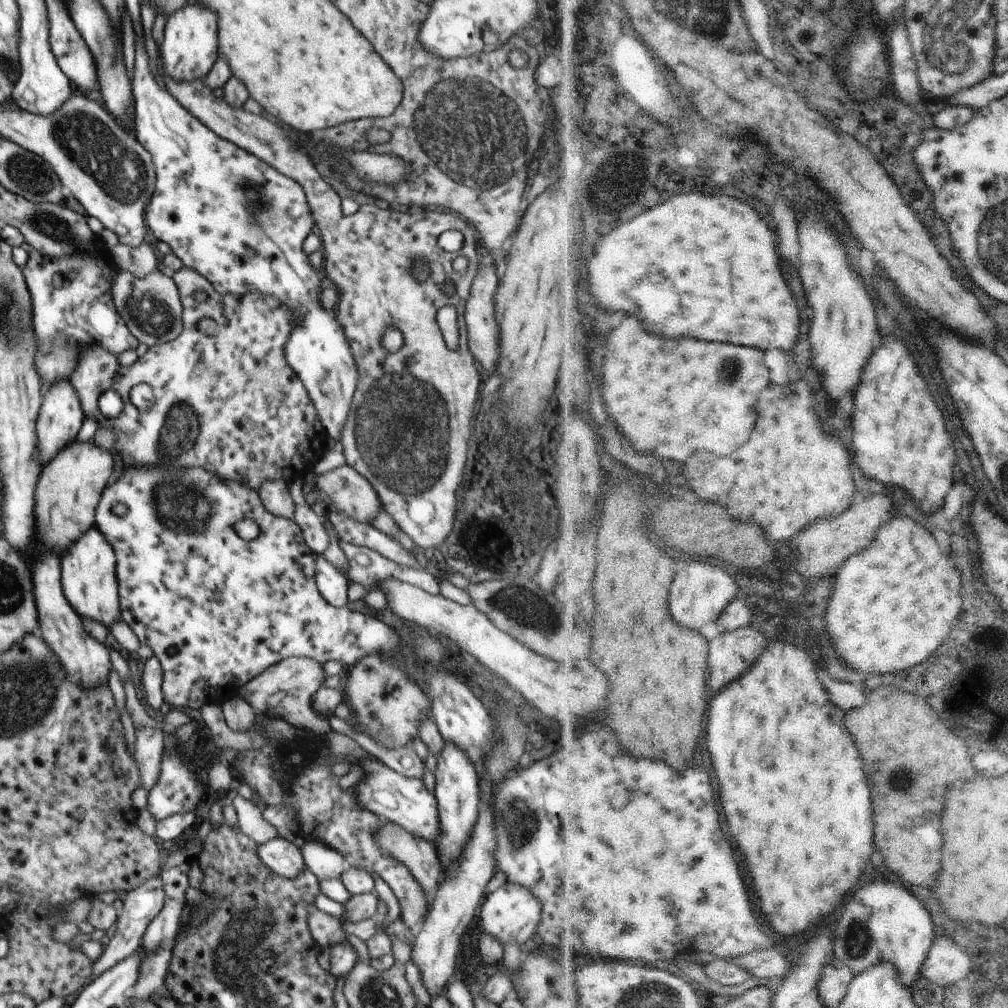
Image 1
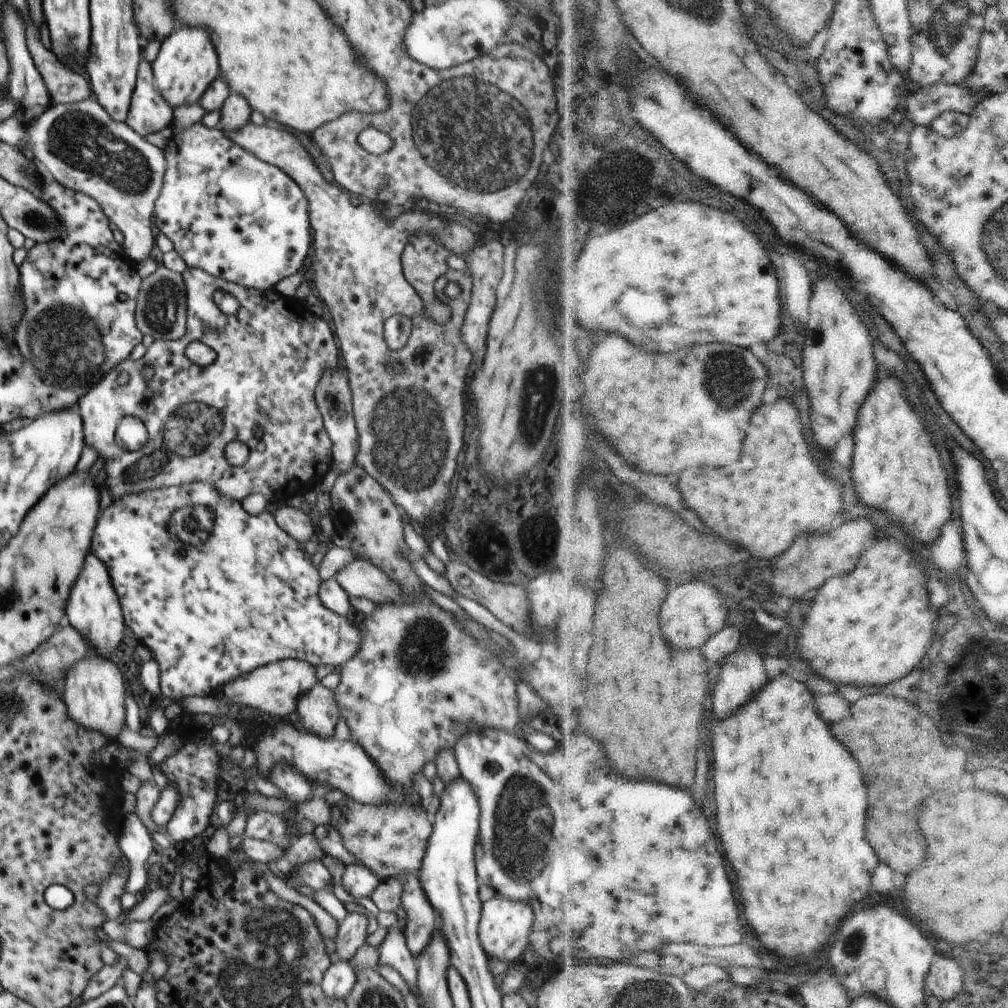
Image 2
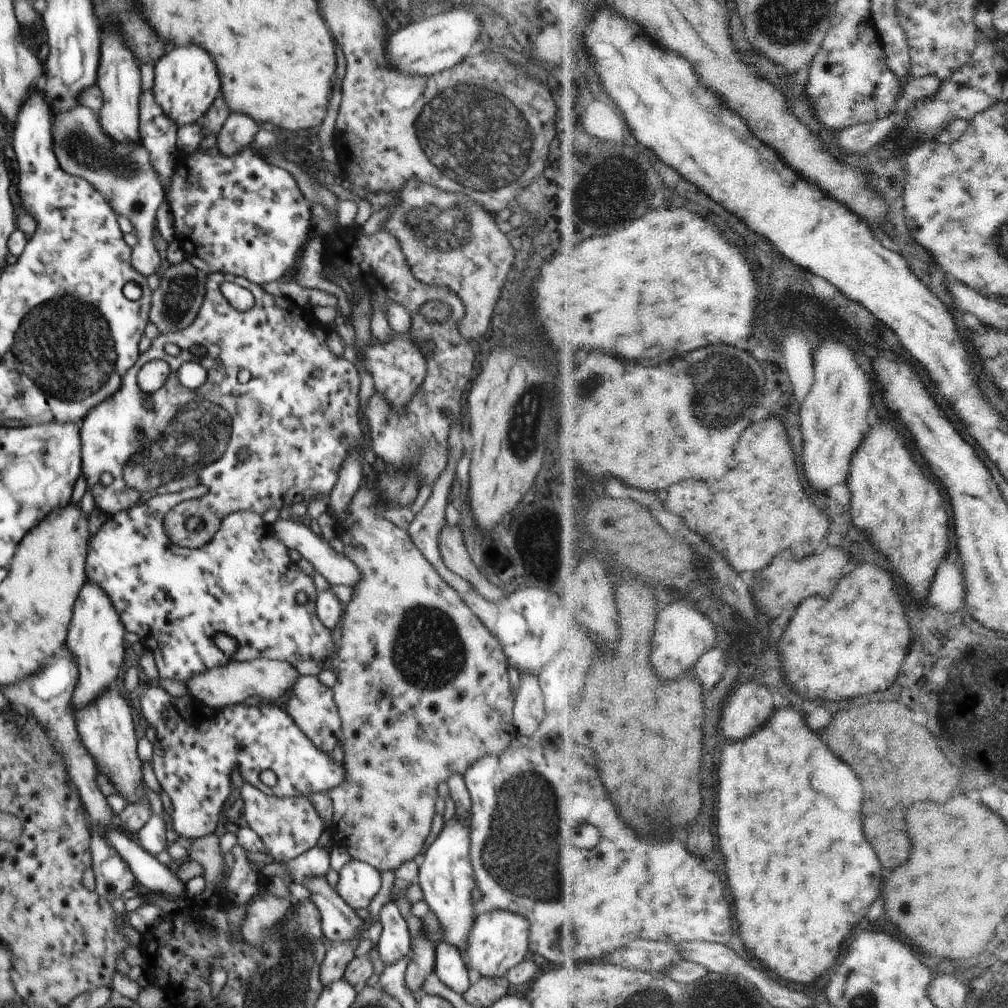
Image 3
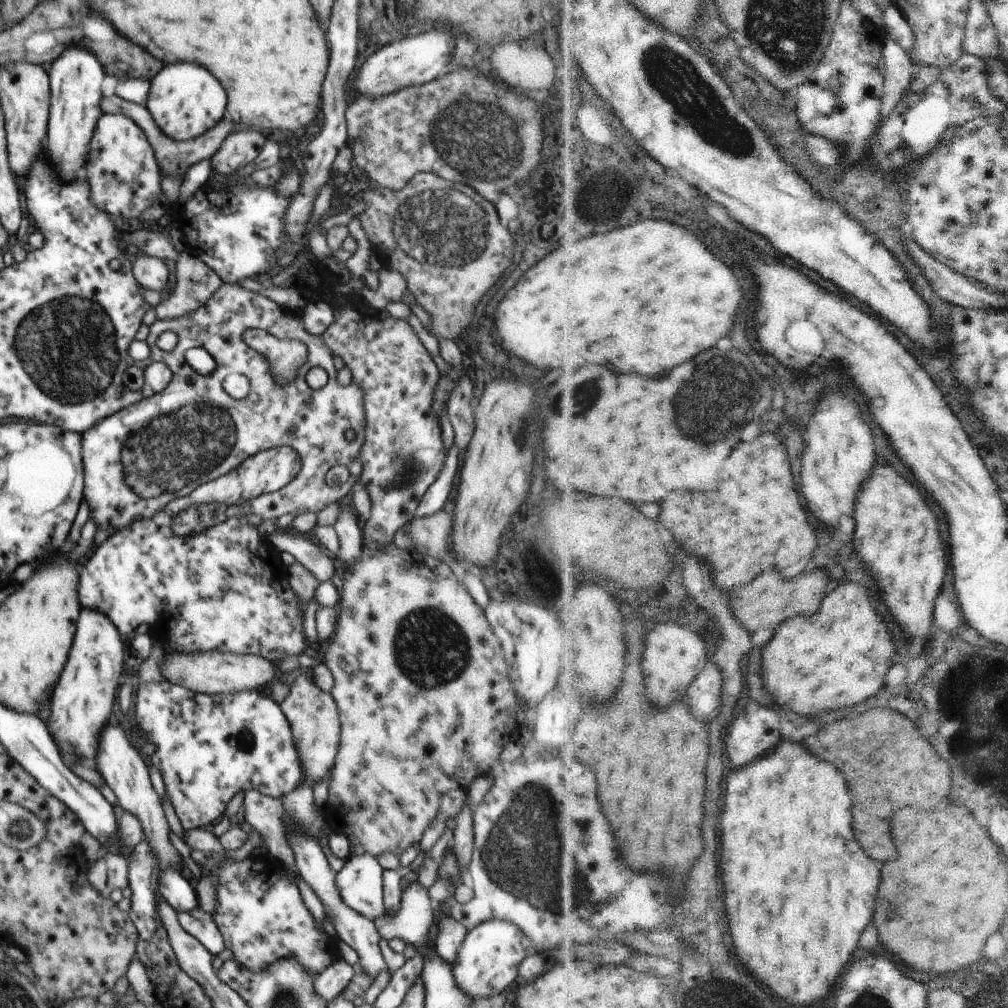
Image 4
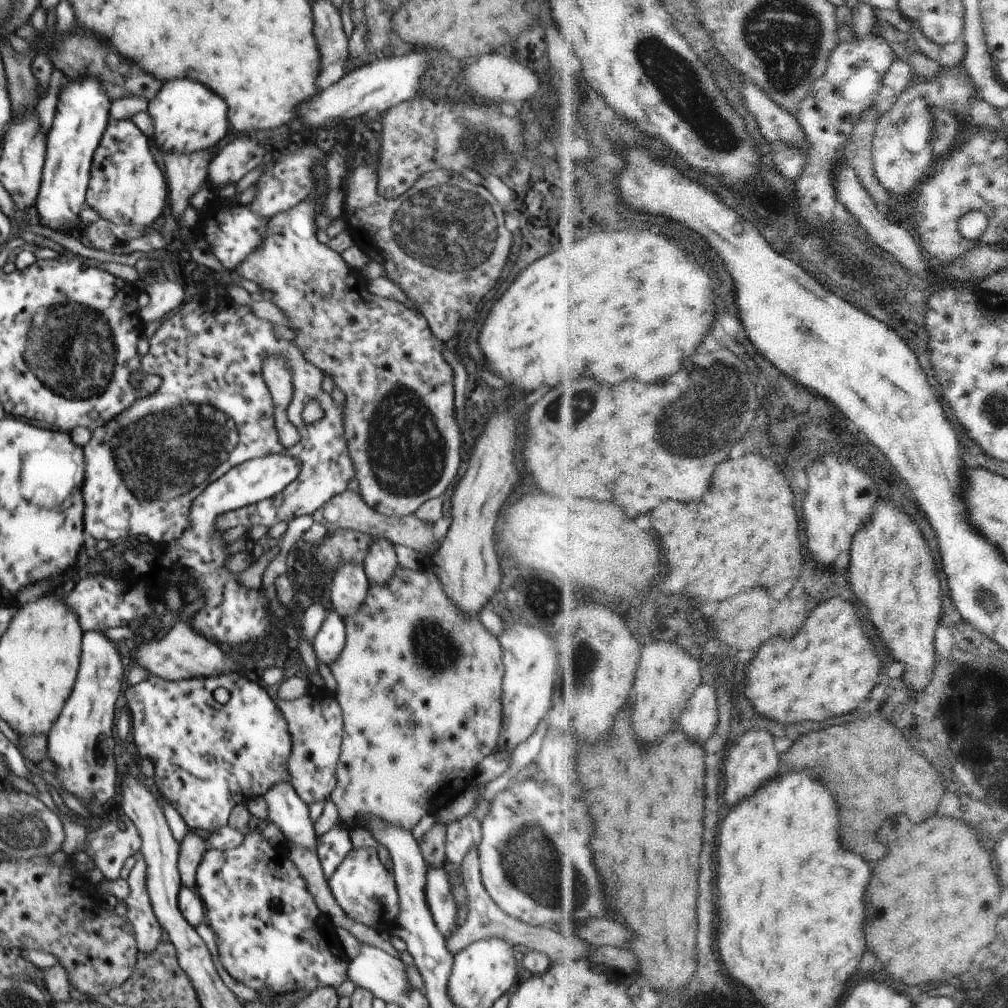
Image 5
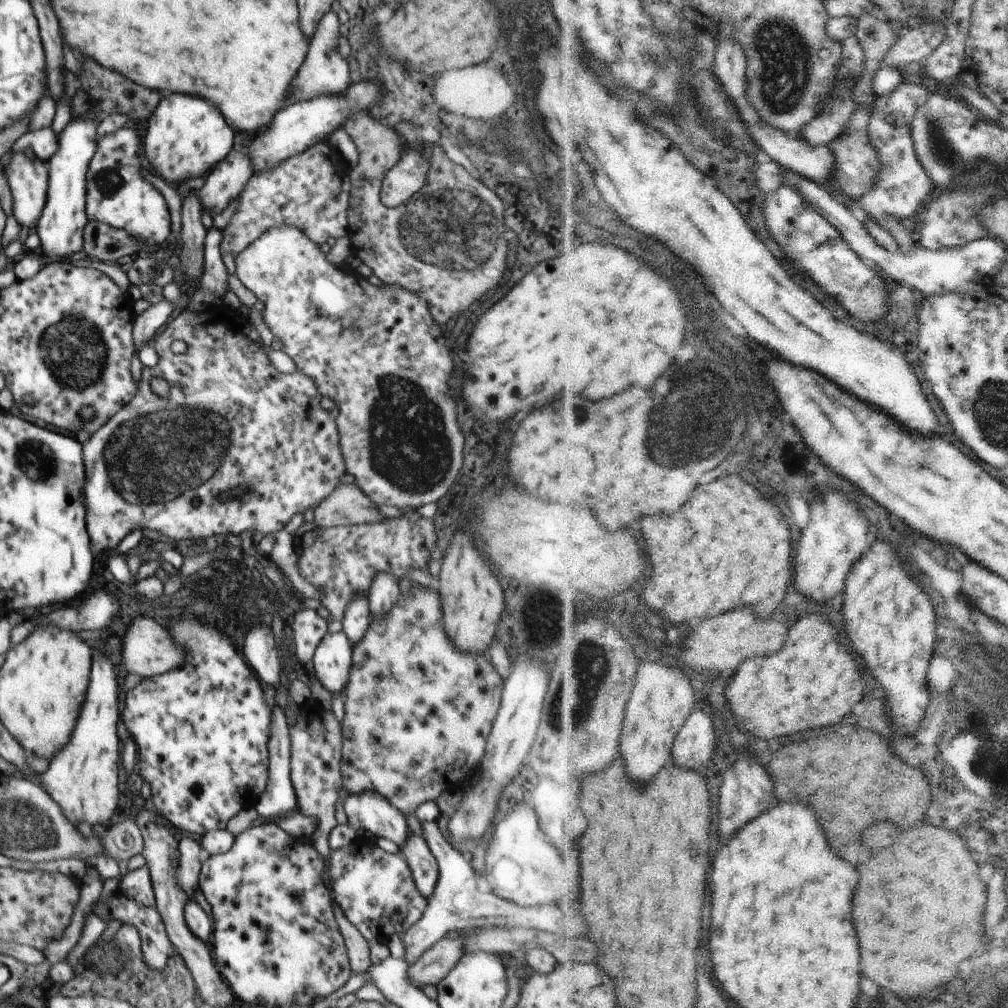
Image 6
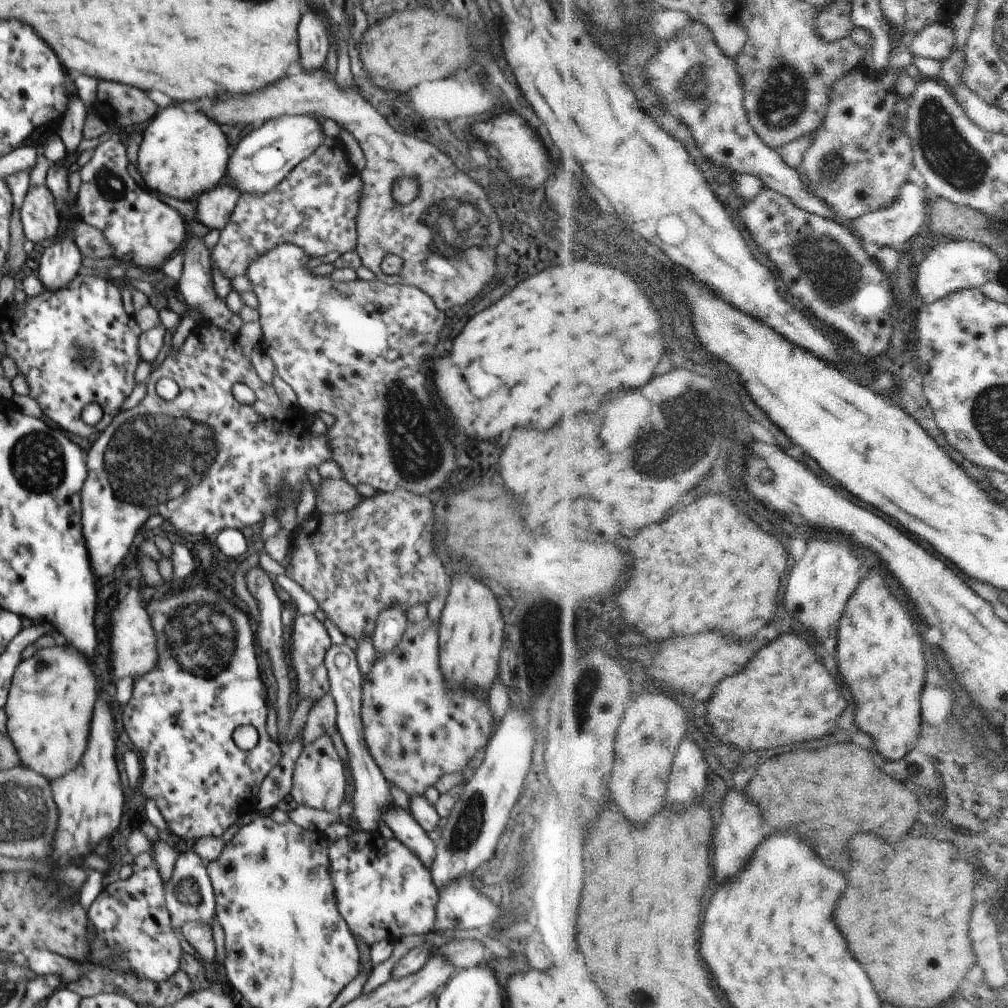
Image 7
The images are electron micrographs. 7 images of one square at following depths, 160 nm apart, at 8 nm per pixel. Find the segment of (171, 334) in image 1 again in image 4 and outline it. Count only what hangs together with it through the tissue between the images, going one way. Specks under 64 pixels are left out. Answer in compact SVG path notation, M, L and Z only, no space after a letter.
M186 251L176 261L176 283L167 300L162 300L153 309L157 320L182 318L196 312L222 286L223 281L212 268Z

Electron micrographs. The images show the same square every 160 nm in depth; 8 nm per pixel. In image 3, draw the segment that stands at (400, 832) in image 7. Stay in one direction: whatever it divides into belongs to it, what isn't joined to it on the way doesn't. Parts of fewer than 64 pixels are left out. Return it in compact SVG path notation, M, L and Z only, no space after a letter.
M440 940L435 946L435 970L438 978L450 990L463 995L473 984L473 976L456 945Z

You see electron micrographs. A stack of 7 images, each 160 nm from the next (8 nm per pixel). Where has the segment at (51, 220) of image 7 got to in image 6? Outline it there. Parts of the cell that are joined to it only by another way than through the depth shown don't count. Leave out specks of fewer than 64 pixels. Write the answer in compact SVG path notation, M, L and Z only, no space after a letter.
M20 152L4 172L13 196L12 215L21 228L36 228L46 206L48 169L43 161L37 158L36 162L29 162L24 152Z

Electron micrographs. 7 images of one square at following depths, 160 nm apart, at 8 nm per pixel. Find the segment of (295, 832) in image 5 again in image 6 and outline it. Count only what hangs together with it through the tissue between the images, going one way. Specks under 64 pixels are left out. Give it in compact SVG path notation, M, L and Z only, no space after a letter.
M275 703L271 710L271 721L269 730L269 777L267 778L266 788L262 796L259 797L258 804L255 806L258 814L264 818L280 818L288 816L289 812L298 812L298 800L295 794L295 787L291 781L291 736L289 731L288 714L278 704Z

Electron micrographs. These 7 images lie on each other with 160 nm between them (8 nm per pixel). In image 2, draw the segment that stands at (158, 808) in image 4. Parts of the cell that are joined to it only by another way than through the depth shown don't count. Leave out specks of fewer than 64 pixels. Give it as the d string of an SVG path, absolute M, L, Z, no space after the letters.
M90 652L78 661L65 676L63 701L66 703L69 717L87 731L104 735L110 742L118 742L120 729L125 725L126 708L124 694L127 677L106 656Z

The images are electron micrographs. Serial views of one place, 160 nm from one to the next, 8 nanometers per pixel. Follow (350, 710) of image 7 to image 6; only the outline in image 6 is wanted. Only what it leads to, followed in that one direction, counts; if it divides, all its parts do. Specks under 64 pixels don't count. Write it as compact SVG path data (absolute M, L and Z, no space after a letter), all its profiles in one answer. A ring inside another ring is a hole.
M339 632L326 633L314 653L315 677L331 695L341 694L344 697L352 666L352 651L348 637ZM374 791L351 794L344 802L348 822L358 833L368 830L395 842L399 848L410 834L409 819L385 796Z

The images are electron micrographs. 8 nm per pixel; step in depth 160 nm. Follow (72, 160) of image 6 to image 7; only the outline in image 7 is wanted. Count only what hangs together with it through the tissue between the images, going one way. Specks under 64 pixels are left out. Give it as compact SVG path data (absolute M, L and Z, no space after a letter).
M75 201L66 203L58 210L57 240L52 246L39 249L39 271L37 276L47 290L66 288L82 268L83 257L74 242L74 220L79 216L78 204Z

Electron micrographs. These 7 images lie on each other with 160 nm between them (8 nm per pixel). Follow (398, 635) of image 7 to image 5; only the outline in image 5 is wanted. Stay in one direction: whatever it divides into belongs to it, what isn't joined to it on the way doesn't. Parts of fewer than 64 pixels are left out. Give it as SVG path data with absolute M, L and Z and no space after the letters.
M374 536L363 566L369 584L378 584L378 586L388 584L398 566L392 542L386 538Z

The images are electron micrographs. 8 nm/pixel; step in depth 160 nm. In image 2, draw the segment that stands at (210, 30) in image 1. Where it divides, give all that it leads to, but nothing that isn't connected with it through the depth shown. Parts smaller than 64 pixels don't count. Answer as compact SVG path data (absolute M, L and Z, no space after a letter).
M177 26L175 31L161 42L151 67L156 88L173 109L187 104L199 104L201 96L221 74L216 49L206 28Z

